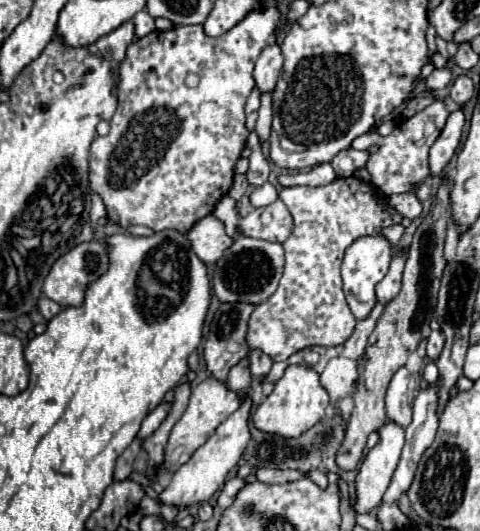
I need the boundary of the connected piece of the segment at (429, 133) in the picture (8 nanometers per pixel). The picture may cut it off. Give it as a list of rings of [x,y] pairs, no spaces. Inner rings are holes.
[[[435,100],[433,104],[429,104],[429,108],[425,110],[427,112],[427,118],[423,118],[425,122],[417,122],[421,120],[421,116],[417,116],[415,120],[411,122],[405,122],[405,128],[403,124],[399,124],[389,136],[377,136],[373,134],[377,140],[375,140],[375,146],[379,148],[375,154],[369,156],[367,160],[367,172],[371,174],[371,182],[387,196],[393,196],[393,194],[401,194],[401,192],[407,192],[411,190],[413,184],[417,182],[423,182],[427,176],[429,176],[429,162],[427,162],[427,154],[429,154],[429,148],[431,144],[437,140],[437,136],[441,134],[445,122],[447,122],[447,116],[449,116],[449,110],[445,106],[443,100]],[[423,124],[429,124],[429,130],[421,128]]]

